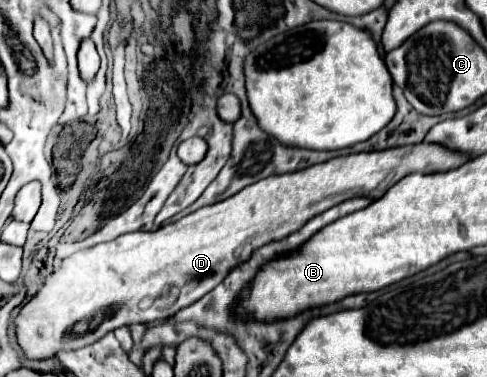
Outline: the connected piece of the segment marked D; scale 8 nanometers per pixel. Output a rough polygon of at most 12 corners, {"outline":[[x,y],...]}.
{"outline":[[438,144],[264,178],[80,250],[16,316],[28,358],[174,316],[254,250],[468,156]]}

